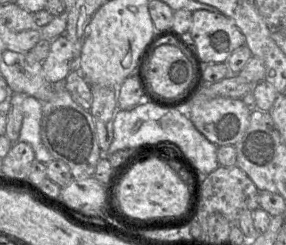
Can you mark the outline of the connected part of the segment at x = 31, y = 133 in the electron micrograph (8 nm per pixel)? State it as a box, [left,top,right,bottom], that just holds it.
[18,96,54,164]

